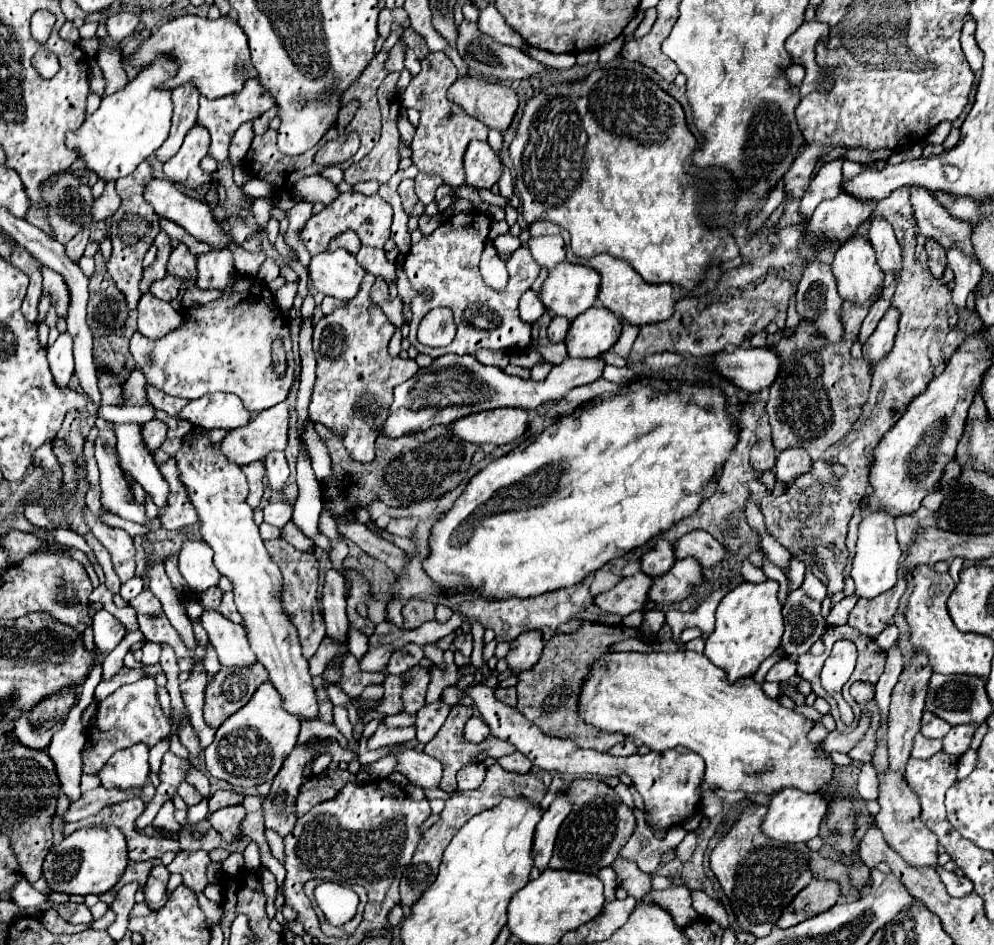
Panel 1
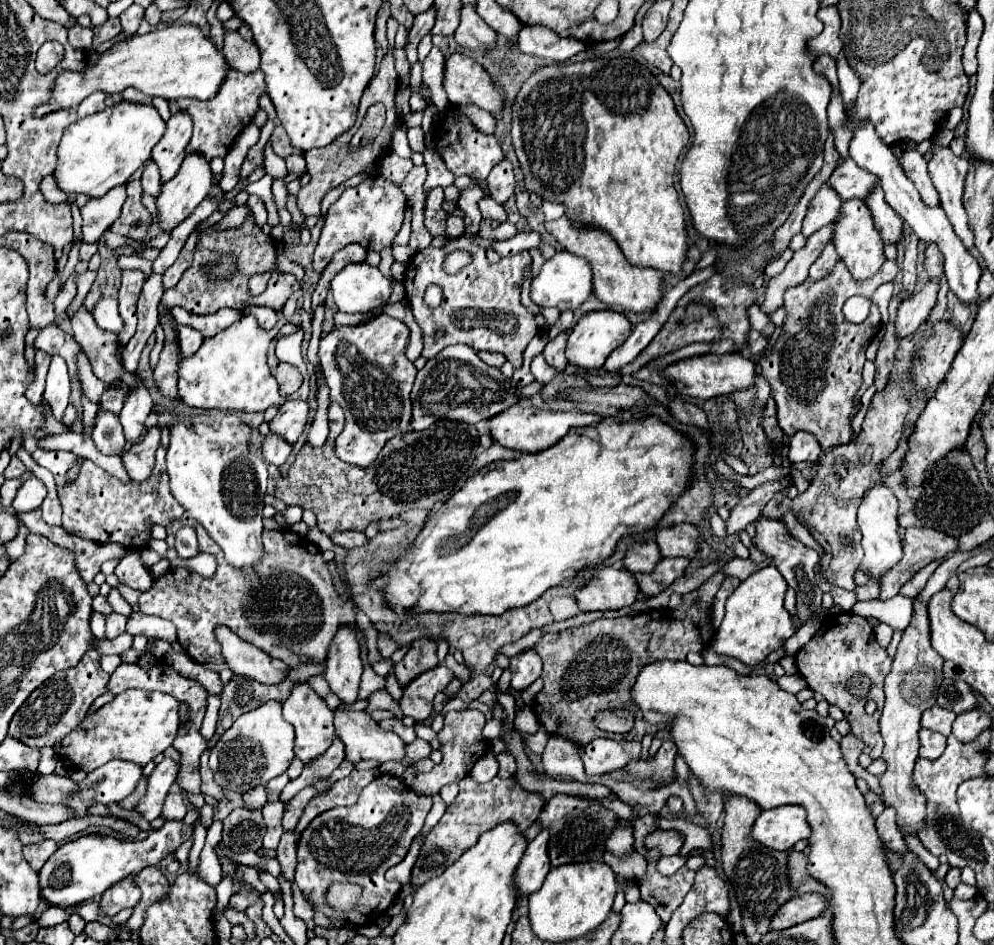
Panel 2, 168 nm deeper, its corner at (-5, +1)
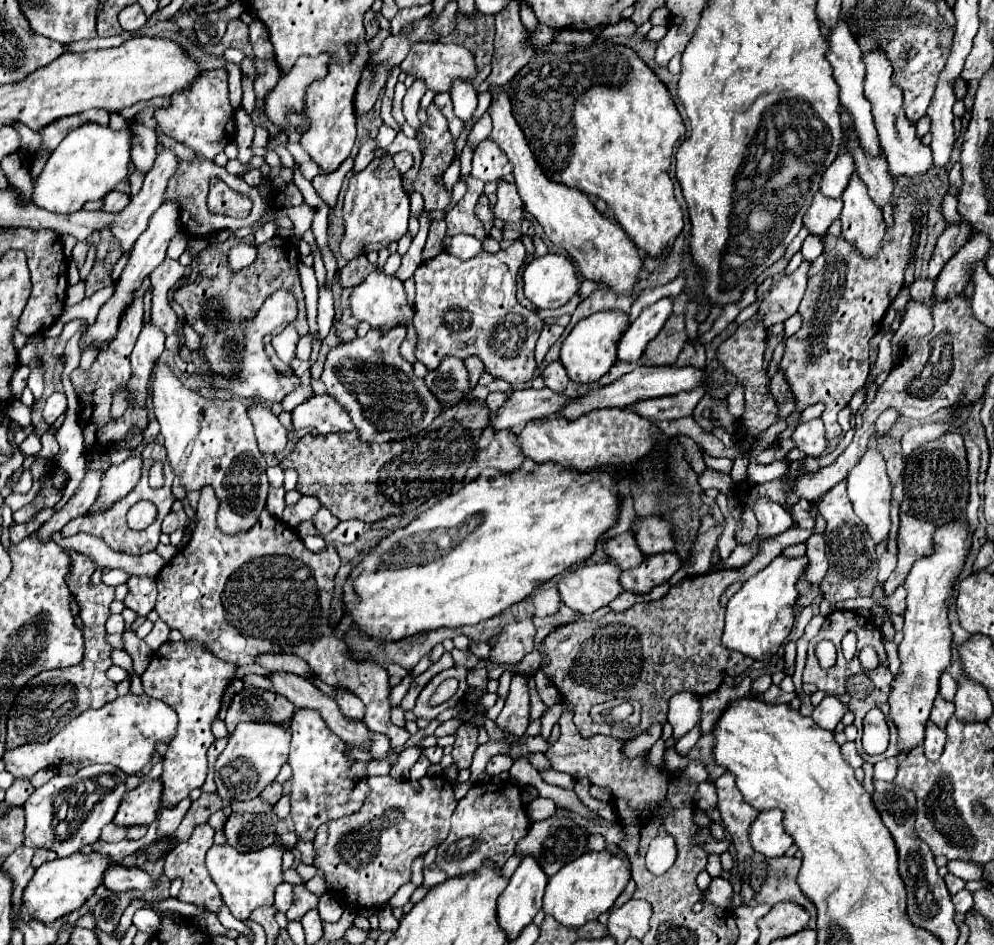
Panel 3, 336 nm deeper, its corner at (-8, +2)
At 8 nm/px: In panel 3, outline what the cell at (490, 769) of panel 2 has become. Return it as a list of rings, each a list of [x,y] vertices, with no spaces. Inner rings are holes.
[[[498,754],[498,756],[492,756],[492,760],[488,762],[488,766],[486,766],[486,772],[490,774],[490,776],[498,776],[500,772],[508,772],[510,770],[510,766],[512,766],[512,758],[510,756],[502,756],[502,754]]]

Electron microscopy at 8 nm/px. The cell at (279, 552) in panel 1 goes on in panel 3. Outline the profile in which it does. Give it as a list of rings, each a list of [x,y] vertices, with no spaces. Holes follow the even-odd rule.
[[[204,486],[198,500],[196,528],[192,530],[190,542],[178,550],[178,554],[156,576],[158,602],[154,610],[158,612],[160,620],[164,620],[172,630],[178,630],[186,640],[200,642],[214,656],[236,666],[254,664],[262,654],[286,652],[300,656],[322,682],[334,688],[342,684],[350,692],[358,694],[366,706],[366,726],[370,726],[370,730],[390,734],[392,748],[402,748],[410,738],[410,732],[390,722],[390,686],[386,668],[372,660],[358,660],[350,646],[346,646],[346,636],[338,634],[338,626],[332,624],[334,576],[340,568],[340,556],[336,548],[328,544],[328,548],[322,552],[310,552],[296,530],[284,526],[284,520],[270,516],[266,510],[260,514],[254,530],[242,534],[242,538],[230,538],[218,530],[216,510],[218,498],[214,498],[214,490],[210,486]]]

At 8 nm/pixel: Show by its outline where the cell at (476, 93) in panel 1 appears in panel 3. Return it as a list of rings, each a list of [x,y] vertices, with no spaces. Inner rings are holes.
[[[416,42],[408,56],[404,58],[404,62],[400,64],[400,68],[406,74],[414,74],[416,78],[422,78],[430,90],[434,92],[450,92],[452,90],[452,82],[454,80],[474,80],[478,76],[476,70],[476,60],[474,54],[458,44],[442,44],[442,42]]]

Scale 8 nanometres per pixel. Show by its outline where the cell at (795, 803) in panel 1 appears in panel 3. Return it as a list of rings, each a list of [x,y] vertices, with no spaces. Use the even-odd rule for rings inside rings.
[[[764,810],[752,822],[750,828],[752,848],[764,854],[766,858],[784,856],[786,850],[794,844],[792,836],[784,830],[782,818],[784,818],[782,810]]]

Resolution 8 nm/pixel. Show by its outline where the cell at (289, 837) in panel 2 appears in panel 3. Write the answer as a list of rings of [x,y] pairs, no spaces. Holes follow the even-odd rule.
[[[294,884],[292,888],[294,888],[294,902],[292,902],[290,910],[286,912],[286,916],[288,916],[288,920],[302,920],[302,916],[308,910],[316,908],[318,896],[312,894],[312,892],[308,892],[304,884]]]

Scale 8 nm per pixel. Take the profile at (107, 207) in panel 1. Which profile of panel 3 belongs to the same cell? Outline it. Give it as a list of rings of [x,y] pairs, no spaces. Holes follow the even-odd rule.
[[[112,190],[110,194],[106,194],[102,198],[102,212],[120,212],[128,202],[130,202],[130,196],[124,194],[124,192],[118,192],[118,190]]]

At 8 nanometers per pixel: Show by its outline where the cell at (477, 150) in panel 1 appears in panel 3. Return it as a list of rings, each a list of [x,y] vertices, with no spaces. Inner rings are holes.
[[[496,180],[498,188],[496,188],[496,196],[498,202],[494,206],[494,216],[502,218],[504,222],[516,222],[522,218],[522,200],[516,192],[516,186],[504,180]]]

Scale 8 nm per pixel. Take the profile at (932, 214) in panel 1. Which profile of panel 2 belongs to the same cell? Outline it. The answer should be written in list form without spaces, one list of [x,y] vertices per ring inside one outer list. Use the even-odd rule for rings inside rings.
[[[903,151],[903,155],[899,157],[901,161],[901,167],[905,171],[905,175],[913,181],[913,185],[917,187],[923,203],[927,207],[937,207],[939,205],[939,197],[937,197],[937,191],[931,183],[931,177],[929,177],[929,171],[927,171],[927,159],[925,155],[921,155],[919,151]]]

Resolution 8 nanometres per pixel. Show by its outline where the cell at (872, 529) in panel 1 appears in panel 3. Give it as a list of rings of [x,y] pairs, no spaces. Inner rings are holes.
[[[876,436],[870,438],[868,450],[862,460],[848,472],[848,496],[854,504],[856,516],[866,524],[868,534],[874,542],[884,542],[888,538],[892,520],[890,520],[890,500],[892,500],[892,484],[886,476],[886,462],[876,450]]]

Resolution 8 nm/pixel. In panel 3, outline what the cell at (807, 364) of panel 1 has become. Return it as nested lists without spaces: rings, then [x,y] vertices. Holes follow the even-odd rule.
[[[908,192],[896,200],[894,226],[886,228],[878,258],[864,260],[842,236],[824,238],[826,272],[818,272],[808,280],[806,294],[798,306],[802,328],[784,340],[786,348],[778,362],[778,372],[786,376],[790,392],[794,394],[794,412],[802,412],[810,404],[824,404],[820,418],[826,426],[826,440],[834,440],[842,434],[836,416],[848,406],[854,392],[866,384],[870,372],[868,342],[882,328],[882,316],[886,314],[892,296],[904,286],[904,270],[914,232],[910,220],[914,198],[916,194]]]

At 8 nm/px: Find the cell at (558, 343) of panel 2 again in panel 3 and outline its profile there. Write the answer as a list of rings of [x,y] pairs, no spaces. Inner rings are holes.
[[[558,360],[556,362],[548,362],[546,368],[542,370],[542,376],[544,376],[544,386],[548,386],[550,390],[564,392],[568,388],[570,378],[568,378],[562,362],[558,362]]]

